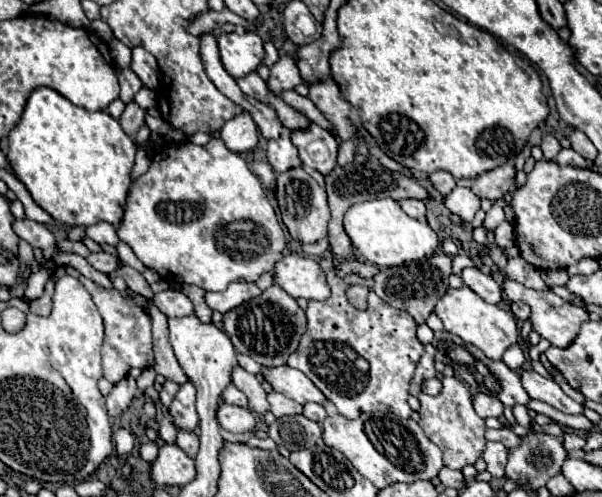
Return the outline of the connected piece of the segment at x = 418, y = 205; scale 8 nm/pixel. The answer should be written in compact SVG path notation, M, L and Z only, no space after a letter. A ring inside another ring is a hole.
M402 199L400 207L404 209L406 215L414 217L414 219L426 219L426 203L418 201L418 199Z

